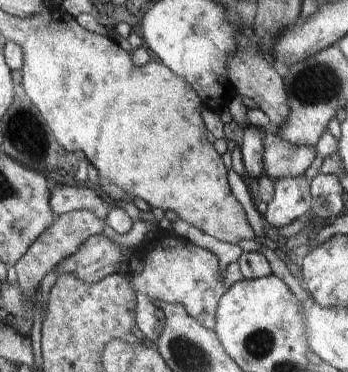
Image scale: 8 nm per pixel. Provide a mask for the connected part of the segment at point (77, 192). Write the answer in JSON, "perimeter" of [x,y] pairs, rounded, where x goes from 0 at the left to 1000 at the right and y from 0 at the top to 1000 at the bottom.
{"perimeter":[[[164,495],[144,505],[141,556],[158,583],[201,567],[256,565],[302,597],[316,551],[284,511],[253,505],[250,497]]]}

